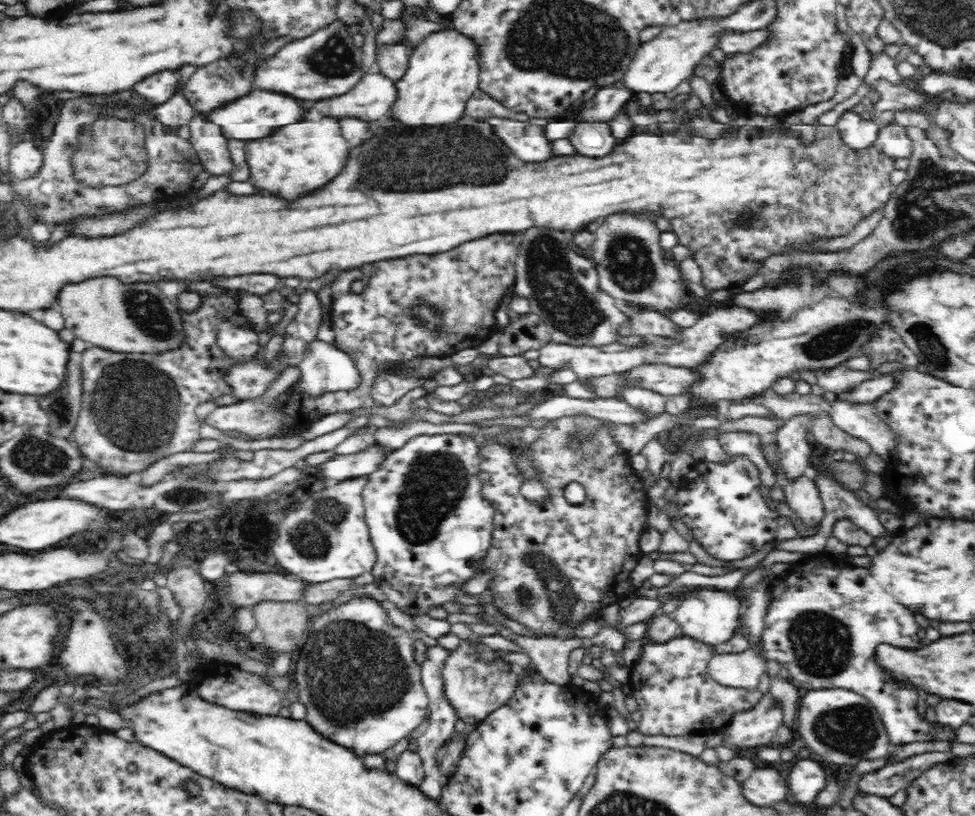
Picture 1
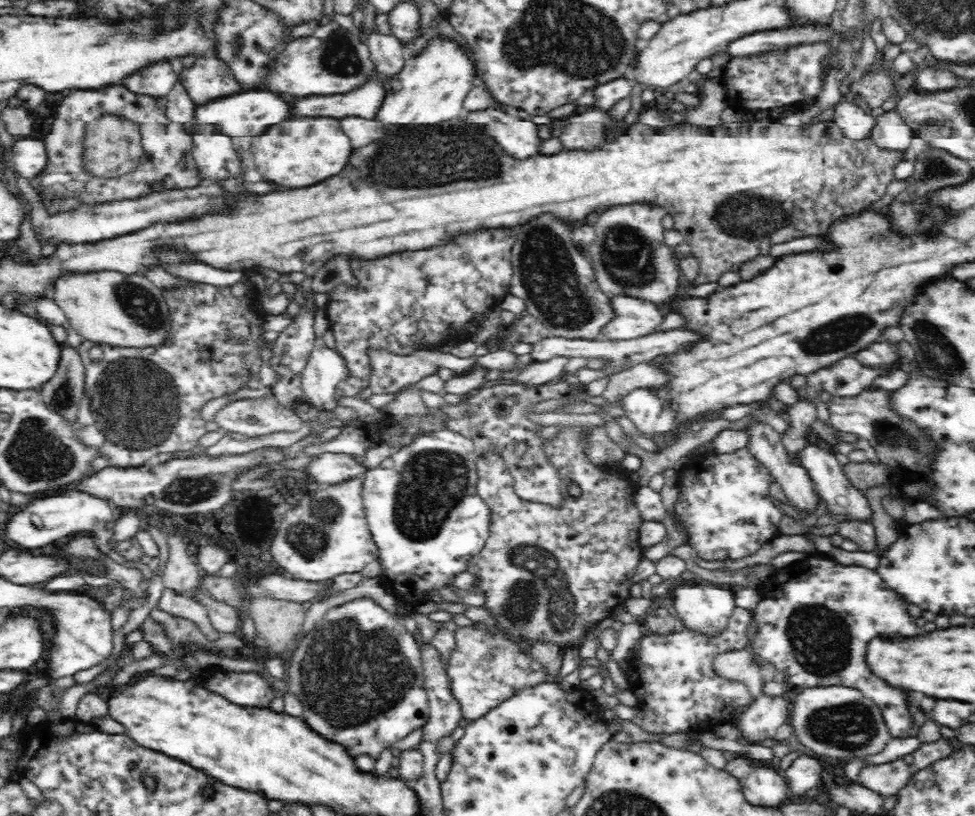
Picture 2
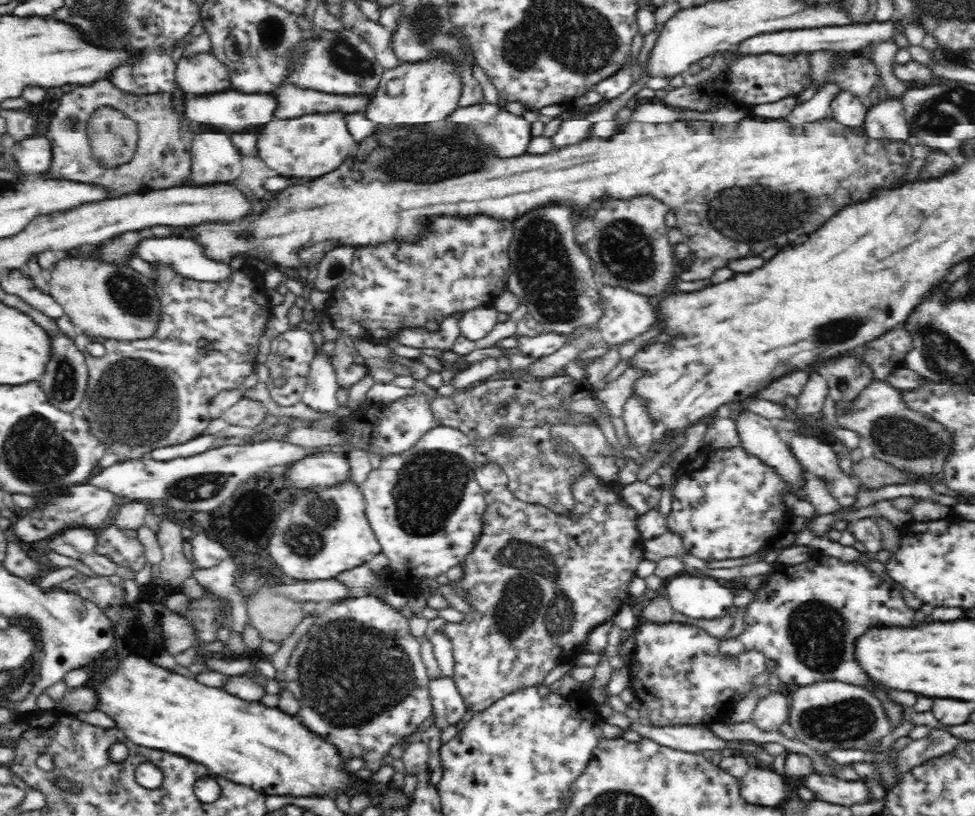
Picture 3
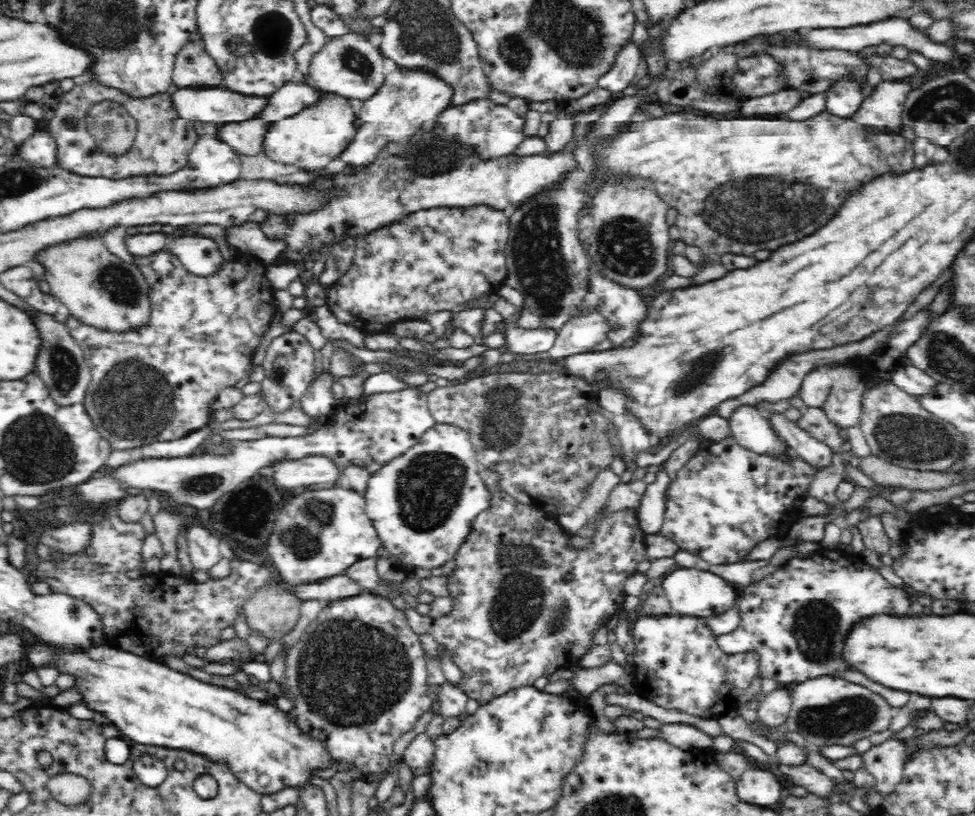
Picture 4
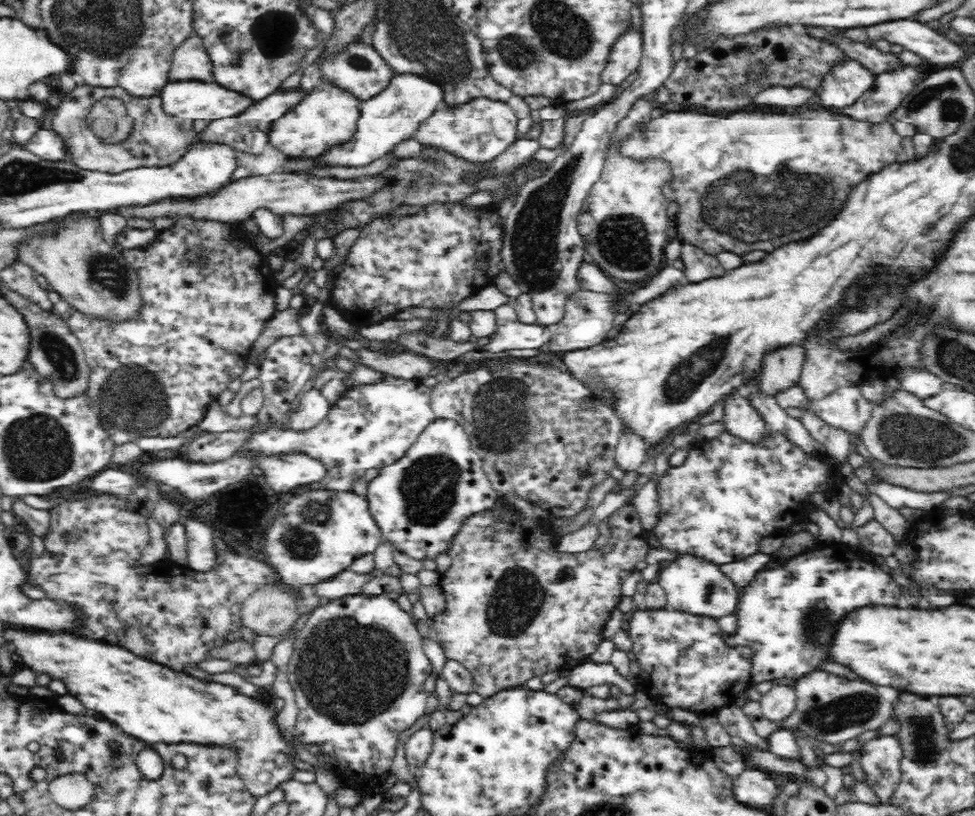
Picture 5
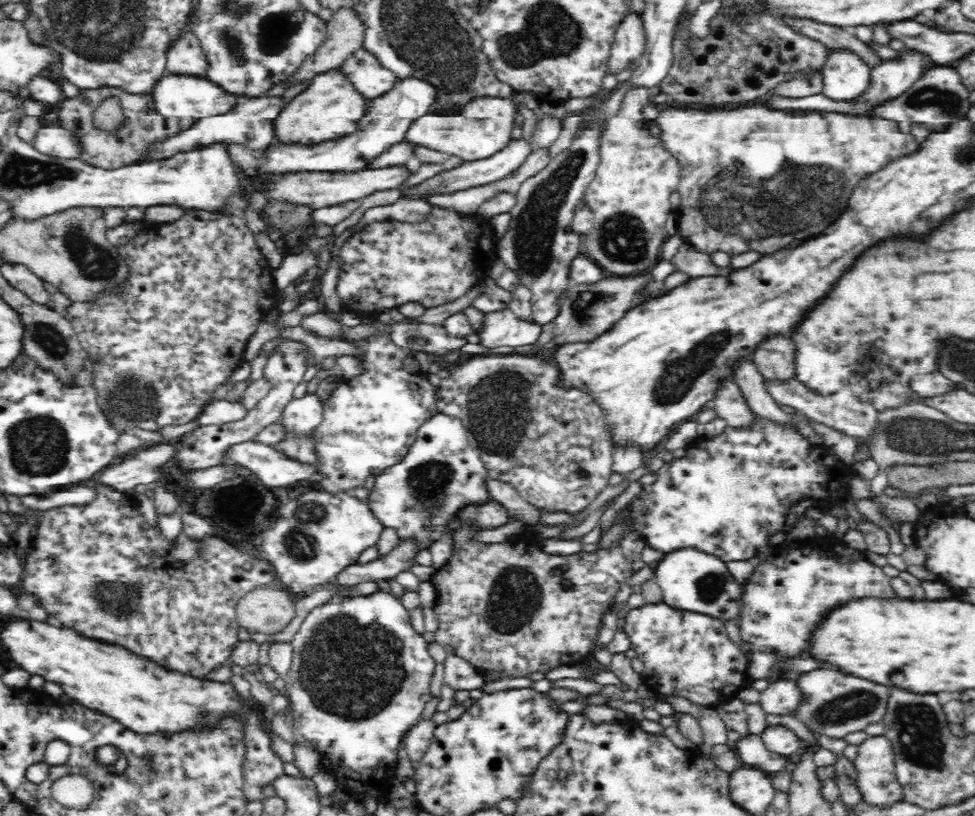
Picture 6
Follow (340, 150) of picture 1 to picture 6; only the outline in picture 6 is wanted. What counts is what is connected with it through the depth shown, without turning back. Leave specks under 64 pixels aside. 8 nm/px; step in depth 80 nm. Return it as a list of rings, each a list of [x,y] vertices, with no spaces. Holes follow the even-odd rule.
[[[340,67],[322,71],[311,79],[300,94],[296,94],[281,108],[274,122],[275,140],[284,143],[317,143],[358,131],[359,121],[366,114],[368,102],[369,99],[357,90],[351,78]]]

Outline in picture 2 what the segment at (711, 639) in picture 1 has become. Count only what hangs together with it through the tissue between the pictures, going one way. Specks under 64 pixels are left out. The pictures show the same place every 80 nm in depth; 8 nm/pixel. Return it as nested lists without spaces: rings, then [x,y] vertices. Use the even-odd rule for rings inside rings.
[[[680,582],[672,590],[672,604],[683,626],[696,629],[707,636],[720,636],[729,616],[737,607],[735,594],[712,584]]]

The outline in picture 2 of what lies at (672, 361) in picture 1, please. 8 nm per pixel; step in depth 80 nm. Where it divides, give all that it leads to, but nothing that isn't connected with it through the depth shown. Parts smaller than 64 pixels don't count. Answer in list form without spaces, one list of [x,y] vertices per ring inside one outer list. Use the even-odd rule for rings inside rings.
[[[671,329],[669,331],[657,331],[650,334],[630,339],[630,340],[604,340],[598,341],[598,339],[590,338],[566,338],[562,336],[548,336],[537,340],[532,343],[530,348],[530,358],[534,361],[543,361],[544,359],[552,358],[556,355],[568,355],[568,357],[584,357],[586,360],[600,359],[606,360],[606,364],[599,370],[593,370],[585,365],[583,368],[577,371],[577,377],[580,382],[594,382],[608,374],[614,374],[626,367],[646,362],[658,353],[670,354],[680,349],[685,349],[692,341],[697,341],[697,334],[693,332],[687,332],[687,330]]]

